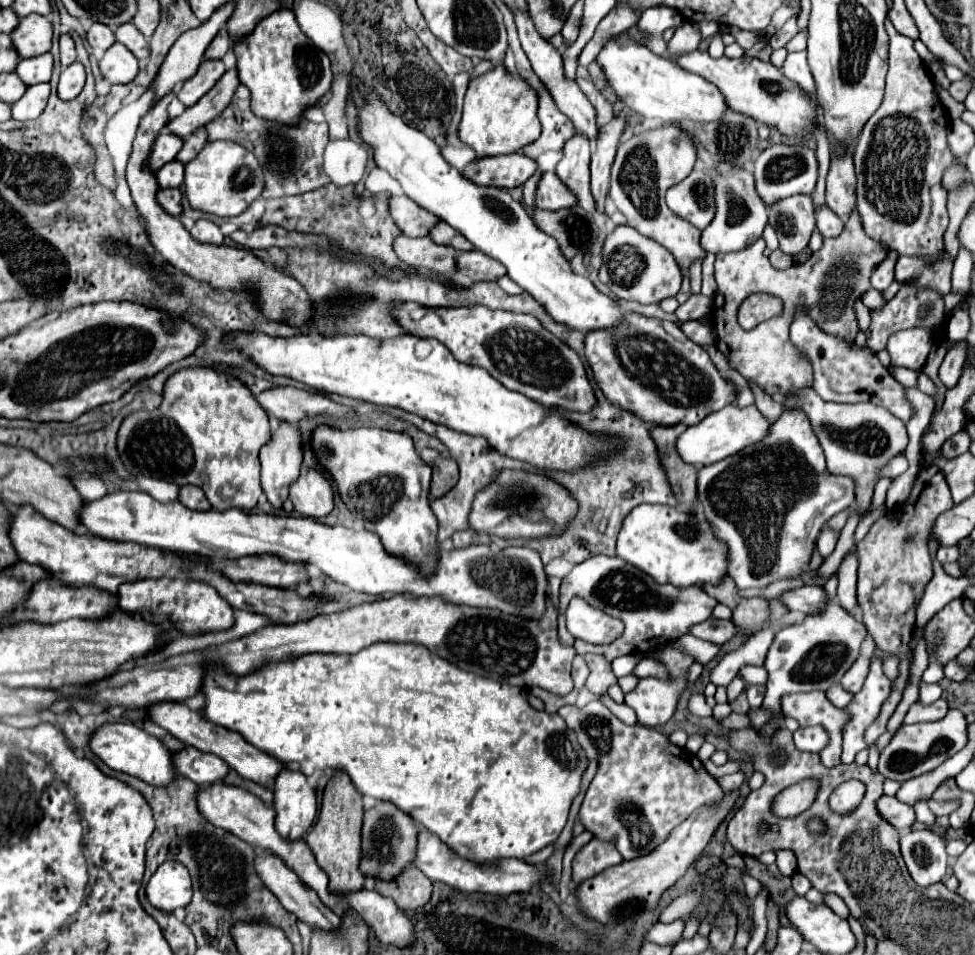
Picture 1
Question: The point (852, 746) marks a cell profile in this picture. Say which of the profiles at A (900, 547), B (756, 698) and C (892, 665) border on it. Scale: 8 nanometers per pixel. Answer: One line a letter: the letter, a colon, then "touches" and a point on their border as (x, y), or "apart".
A: touches (878, 715)
B: apart
C: touches (884, 671)

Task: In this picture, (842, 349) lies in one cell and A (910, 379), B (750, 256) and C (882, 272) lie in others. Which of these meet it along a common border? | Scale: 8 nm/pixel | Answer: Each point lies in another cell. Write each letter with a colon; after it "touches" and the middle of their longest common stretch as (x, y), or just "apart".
A: touches (896, 378)
B: touches (818, 328)
C: apart

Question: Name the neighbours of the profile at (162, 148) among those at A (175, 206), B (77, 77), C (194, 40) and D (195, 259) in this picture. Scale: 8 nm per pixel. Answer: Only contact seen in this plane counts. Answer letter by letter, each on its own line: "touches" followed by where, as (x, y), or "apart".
A: apart
B: apart
C: apart
D: touches (150, 151)

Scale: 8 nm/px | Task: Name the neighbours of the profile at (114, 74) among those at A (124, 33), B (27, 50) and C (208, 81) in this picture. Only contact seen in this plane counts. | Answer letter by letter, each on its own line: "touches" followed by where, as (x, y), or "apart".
A: touches (130, 51)
B: apart
C: apart

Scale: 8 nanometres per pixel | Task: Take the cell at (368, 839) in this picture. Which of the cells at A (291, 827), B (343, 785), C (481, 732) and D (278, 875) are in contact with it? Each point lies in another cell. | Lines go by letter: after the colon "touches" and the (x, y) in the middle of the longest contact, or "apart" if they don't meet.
A: apart
B: touches (360, 849)
C: touches (402, 810)
D: apart

